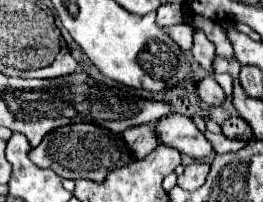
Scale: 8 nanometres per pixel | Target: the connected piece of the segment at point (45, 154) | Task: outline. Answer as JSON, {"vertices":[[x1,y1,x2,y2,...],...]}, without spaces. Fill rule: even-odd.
{"vertices":[[71,123,53,129,43,137,43,141,37,147,31,149,29,157,37,167,51,169,61,179,91,179,91,181,103,181,103,177,107,177,111,169,131,163,131,153,127,153,121,135,91,123]]}

